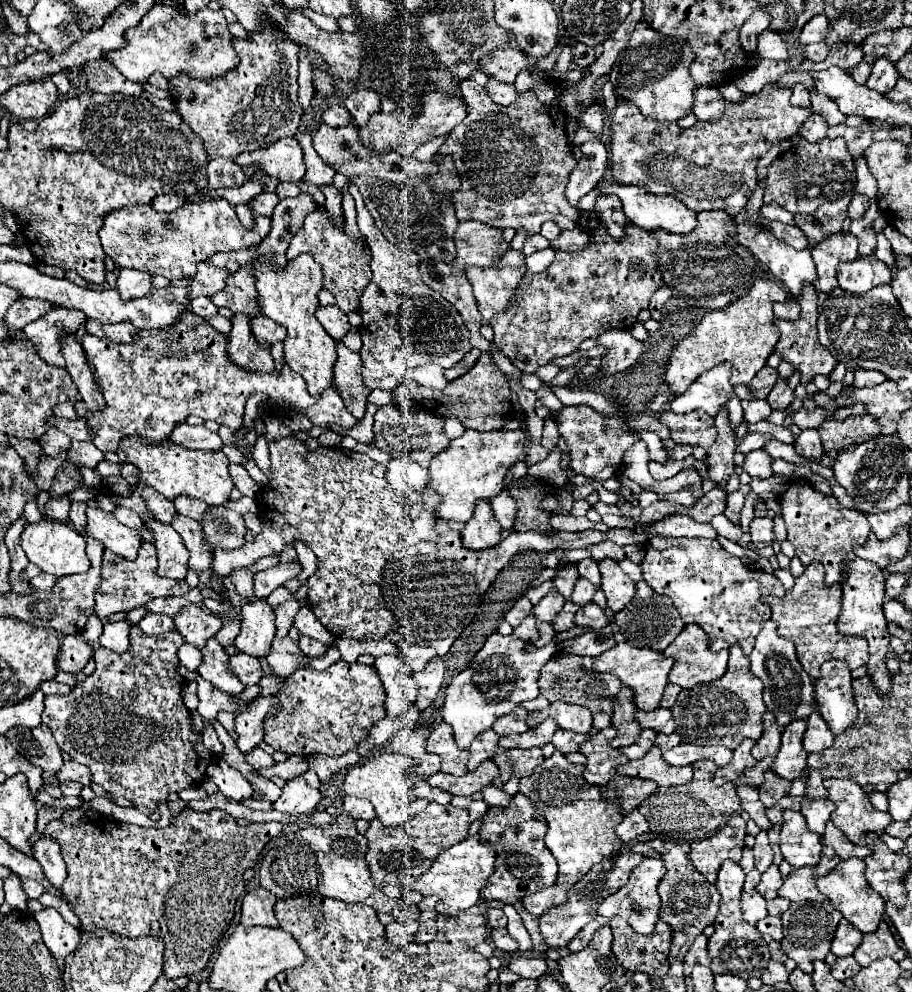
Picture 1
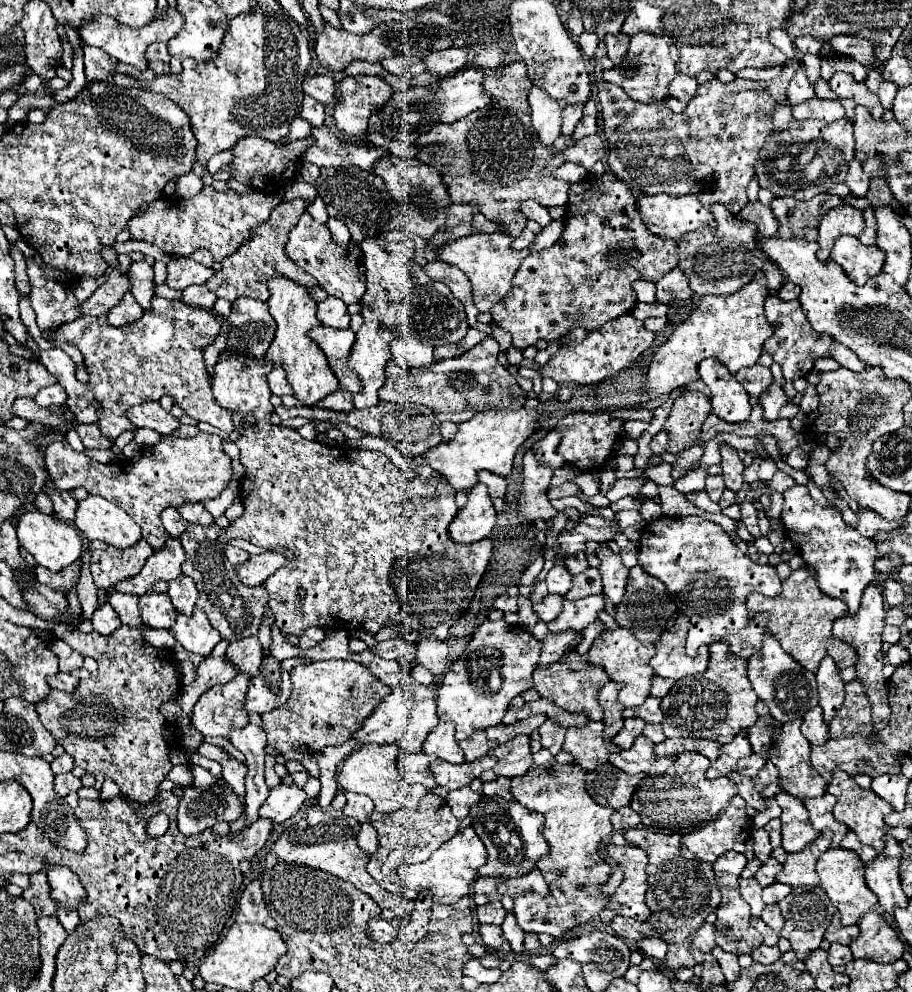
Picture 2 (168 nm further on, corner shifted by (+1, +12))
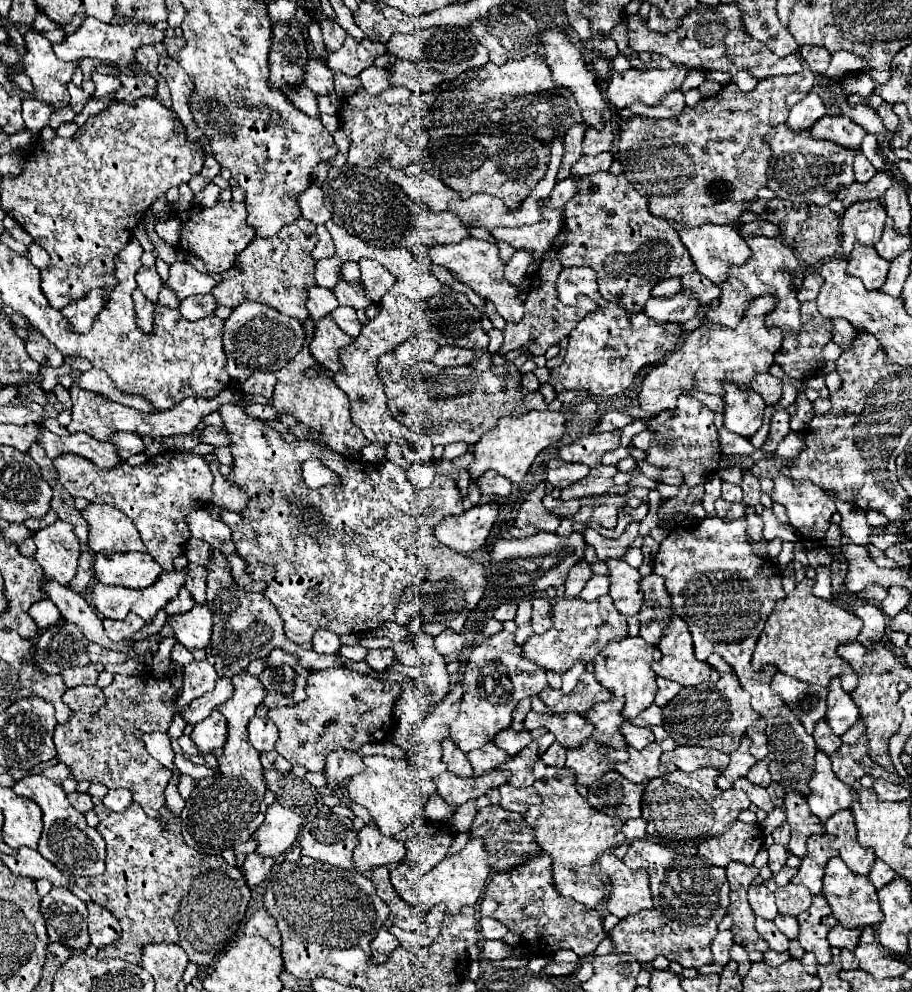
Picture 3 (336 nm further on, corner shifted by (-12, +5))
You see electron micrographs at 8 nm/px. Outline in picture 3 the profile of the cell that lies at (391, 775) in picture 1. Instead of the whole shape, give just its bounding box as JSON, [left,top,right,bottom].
[346,755,428,837]

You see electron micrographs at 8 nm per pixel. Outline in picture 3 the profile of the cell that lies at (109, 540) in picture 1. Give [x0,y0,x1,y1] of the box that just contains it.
[82,503,146,551]

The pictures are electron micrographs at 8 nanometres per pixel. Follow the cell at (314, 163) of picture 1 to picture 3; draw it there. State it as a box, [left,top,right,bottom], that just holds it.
[288,87,320,119]

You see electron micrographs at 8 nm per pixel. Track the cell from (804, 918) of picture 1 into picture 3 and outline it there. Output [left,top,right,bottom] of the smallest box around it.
[796,895,838,965]

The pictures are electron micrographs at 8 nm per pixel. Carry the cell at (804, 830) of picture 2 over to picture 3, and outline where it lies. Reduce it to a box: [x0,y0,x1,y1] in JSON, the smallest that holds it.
[784,793,824,857]

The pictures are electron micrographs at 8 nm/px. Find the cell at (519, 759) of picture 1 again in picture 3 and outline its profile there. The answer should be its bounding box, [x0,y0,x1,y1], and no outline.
[502,743,538,789]

